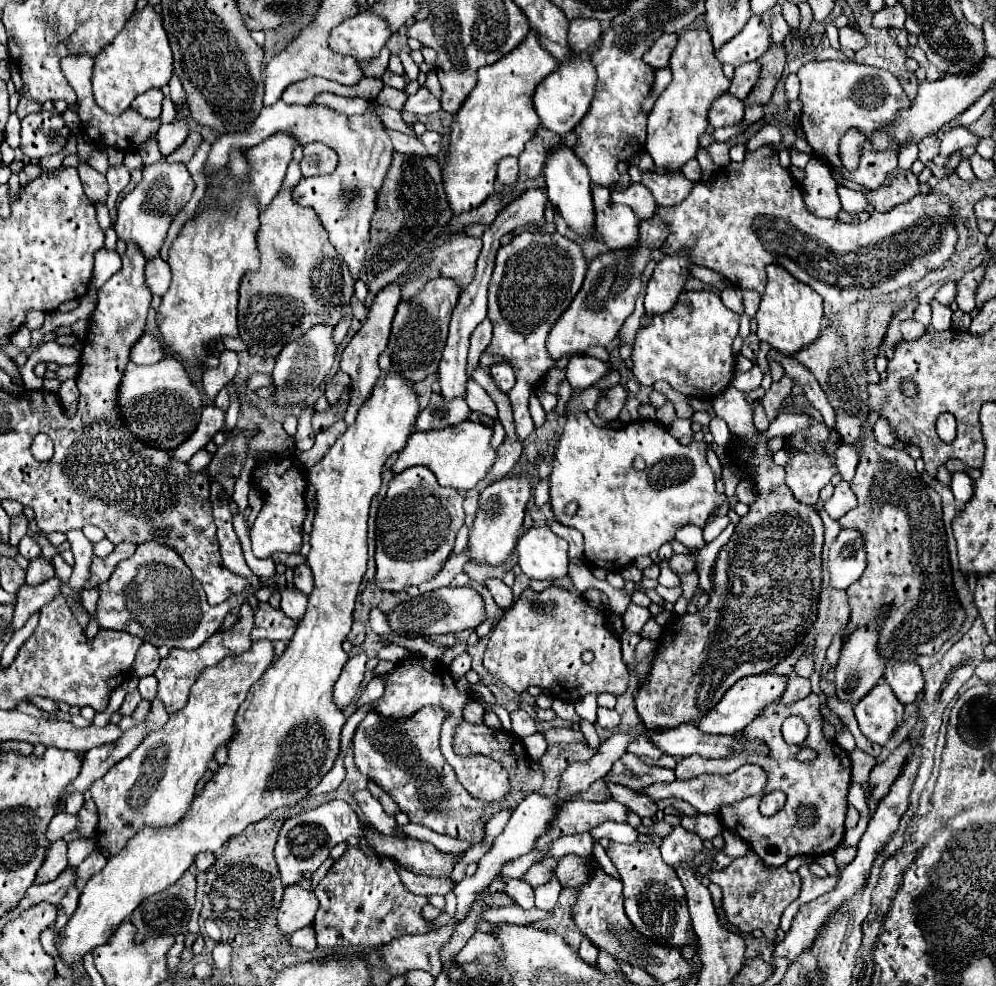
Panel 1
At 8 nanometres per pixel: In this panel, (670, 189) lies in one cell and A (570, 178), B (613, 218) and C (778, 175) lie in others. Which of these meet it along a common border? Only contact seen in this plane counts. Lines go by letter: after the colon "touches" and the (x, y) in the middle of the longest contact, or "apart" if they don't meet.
A: apart
B: apart
C: touches (678, 203)

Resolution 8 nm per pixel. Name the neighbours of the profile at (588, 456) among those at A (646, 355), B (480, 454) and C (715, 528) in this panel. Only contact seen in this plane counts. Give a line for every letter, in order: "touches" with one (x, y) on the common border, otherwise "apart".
A: apart
B: apart
C: touches (707, 522)

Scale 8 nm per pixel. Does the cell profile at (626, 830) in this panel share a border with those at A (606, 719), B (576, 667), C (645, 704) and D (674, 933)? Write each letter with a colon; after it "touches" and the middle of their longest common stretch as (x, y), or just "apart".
A: apart
B: apart
C: apart
D: touches (624, 843)

